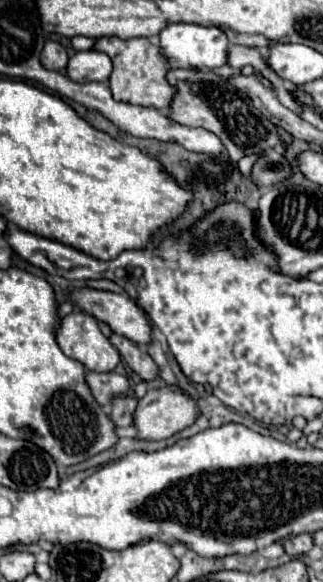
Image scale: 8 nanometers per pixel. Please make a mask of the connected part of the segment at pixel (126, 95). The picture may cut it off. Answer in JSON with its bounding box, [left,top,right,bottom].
[93,37,173,109]

